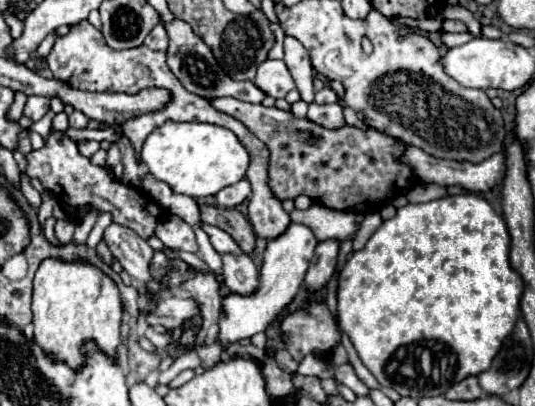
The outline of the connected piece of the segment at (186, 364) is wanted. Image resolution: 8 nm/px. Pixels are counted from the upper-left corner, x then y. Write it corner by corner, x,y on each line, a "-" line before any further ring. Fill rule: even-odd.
187,351
187,353
183,353
183,355
179,355
177,359
175,359
175,363
169,367
169,371
165,371
165,373
159,373
159,381
157,383
169,383
173,377
177,377
181,371
185,371
185,369
197,369
201,365
201,361
199,361
199,357
197,357
197,353
195,351

